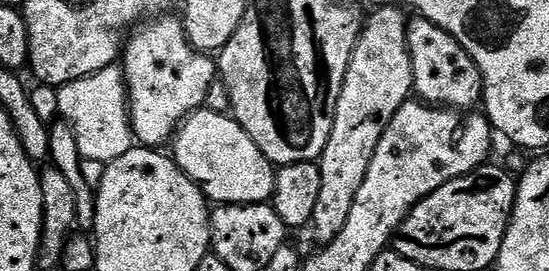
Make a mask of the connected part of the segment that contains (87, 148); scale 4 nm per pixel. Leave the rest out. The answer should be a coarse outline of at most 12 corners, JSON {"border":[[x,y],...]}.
{"border":[[123,67],[56,92],[81,160],[134,147]]}

